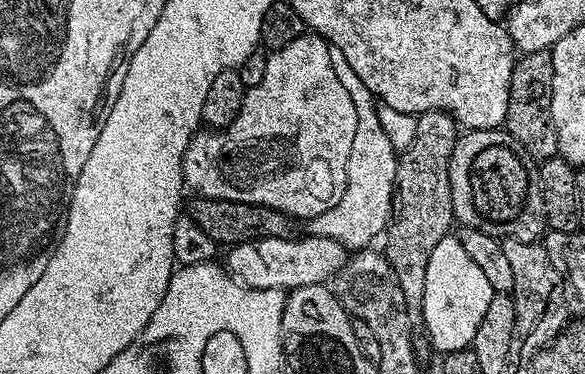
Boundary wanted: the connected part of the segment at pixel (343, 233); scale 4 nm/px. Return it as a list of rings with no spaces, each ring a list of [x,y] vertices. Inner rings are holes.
[[[332,47],[329,59],[333,59],[333,71],[337,71],[337,79],[349,91],[349,99],[353,99],[353,107],[357,107],[357,132],[353,134],[353,151],[349,151],[349,167],[345,195],[337,203],[337,207],[329,207],[321,215],[310,218],[306,222],[306,232],[312,237],[329,237],[337,239],[349,251],[362,251],[372,244],[375,236],[386,230],[391,220],[391,200],[395,194],[395,172],[399,166],[397,150],[389,143],[389,135],[385,135],[381,127],[381,119],[377,119],[377,98],[374,93],[361,83],[357,71],[349,67],[345,55],[340,49]]]

